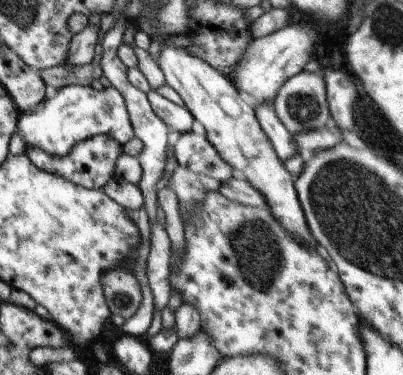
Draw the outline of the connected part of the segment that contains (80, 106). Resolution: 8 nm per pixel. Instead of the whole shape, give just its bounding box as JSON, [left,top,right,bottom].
[16,85,134,156]

